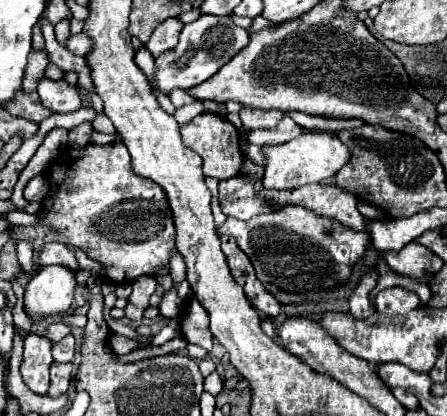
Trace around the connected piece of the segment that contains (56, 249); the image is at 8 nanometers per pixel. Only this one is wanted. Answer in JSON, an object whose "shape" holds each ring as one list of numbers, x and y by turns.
{"shape":[[43,243,37,259,39,259,41,265,65,265,73,271,79,269,79,265,75,261,75,255,61,243]]}

